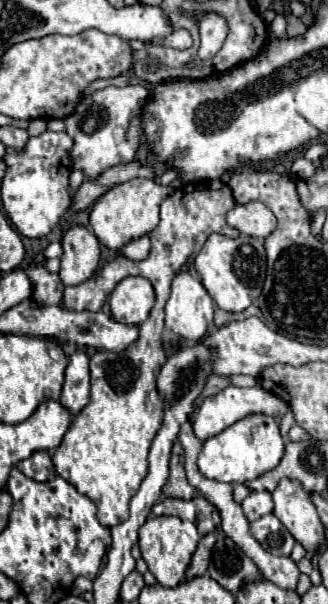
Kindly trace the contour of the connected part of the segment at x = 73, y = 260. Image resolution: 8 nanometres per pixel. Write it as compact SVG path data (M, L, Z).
M75 226L63 236L61 256L61 280L63 284L81 284L89 280L99 264L99 240L83 226Z

